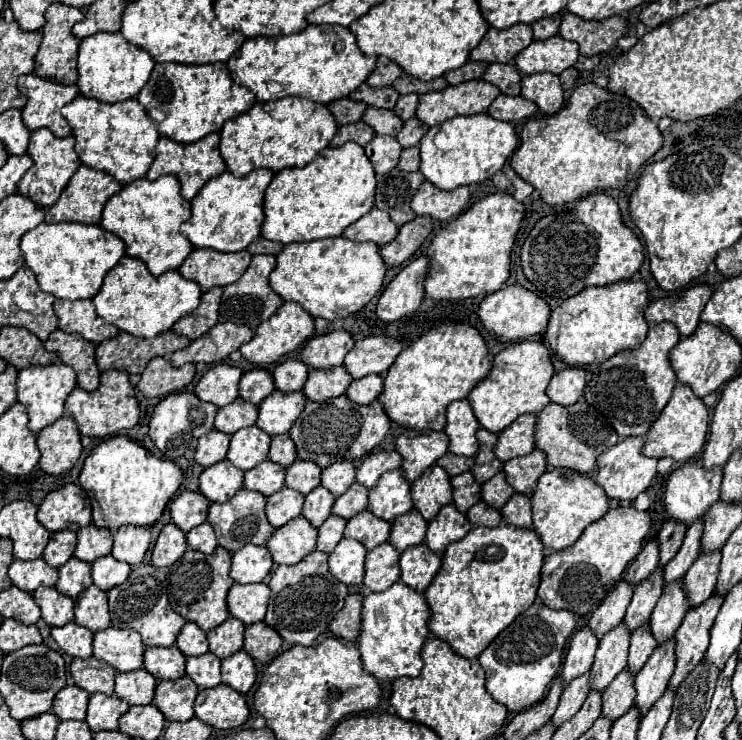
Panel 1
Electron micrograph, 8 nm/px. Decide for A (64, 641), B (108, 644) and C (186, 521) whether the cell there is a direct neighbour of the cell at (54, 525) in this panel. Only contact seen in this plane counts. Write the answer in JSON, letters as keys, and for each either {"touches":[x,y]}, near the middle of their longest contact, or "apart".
{"A":"apart","B":"apart","C":"apart"}

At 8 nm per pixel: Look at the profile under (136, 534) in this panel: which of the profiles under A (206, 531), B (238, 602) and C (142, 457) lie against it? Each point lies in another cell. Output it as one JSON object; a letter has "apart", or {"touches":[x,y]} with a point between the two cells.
{"A":"apart","B":"apart","C":{"touches":[131,524]}}

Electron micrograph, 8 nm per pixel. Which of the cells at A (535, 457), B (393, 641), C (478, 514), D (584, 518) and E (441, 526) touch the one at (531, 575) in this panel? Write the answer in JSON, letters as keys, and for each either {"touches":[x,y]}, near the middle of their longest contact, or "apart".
{"A":"apart","B":{"touches":[429,612]},"C":{"touches":[488,527]},"D":{"touches":[539,539]},"E":{"touches":[456,541]}}

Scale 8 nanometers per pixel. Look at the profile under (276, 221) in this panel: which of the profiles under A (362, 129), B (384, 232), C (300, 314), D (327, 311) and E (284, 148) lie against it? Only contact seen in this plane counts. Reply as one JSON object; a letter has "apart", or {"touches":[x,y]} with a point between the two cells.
{"A":{"touches":[346,143]},"B":{"touches":[357,219]},"C":"apart","D":{"touches":[313,239]},"E":{"touches":[305,164]}}

